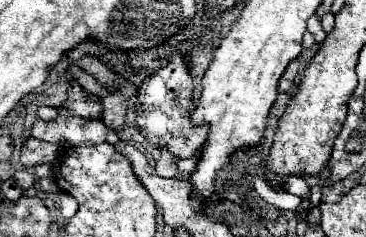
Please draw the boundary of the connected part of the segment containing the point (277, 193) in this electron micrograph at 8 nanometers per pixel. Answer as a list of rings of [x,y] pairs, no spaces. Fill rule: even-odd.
[[[253,176],[257,178],[251,178],[252,184],[256,192],[261,196],[261,198],[277,208],[282,208],[282,210],[290,210],[294,214],[300,214],[300,204],[302,200],[290,192],[286,192],[283,189],[276,189],[270,186],[265,180],[261,179],[259,176]]]

